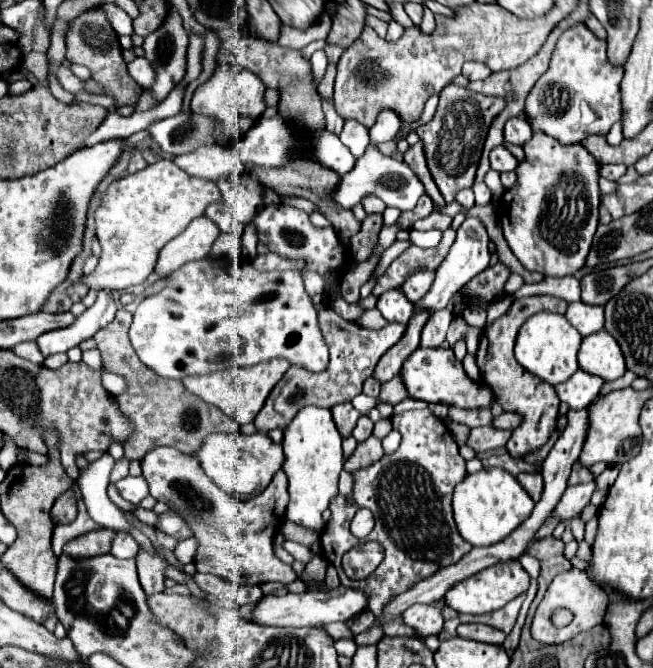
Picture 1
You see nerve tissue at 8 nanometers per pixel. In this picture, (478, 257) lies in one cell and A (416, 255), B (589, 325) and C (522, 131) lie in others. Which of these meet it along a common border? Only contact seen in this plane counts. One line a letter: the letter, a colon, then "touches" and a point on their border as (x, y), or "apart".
A: touches (448, 251)
B: apart
C: apart

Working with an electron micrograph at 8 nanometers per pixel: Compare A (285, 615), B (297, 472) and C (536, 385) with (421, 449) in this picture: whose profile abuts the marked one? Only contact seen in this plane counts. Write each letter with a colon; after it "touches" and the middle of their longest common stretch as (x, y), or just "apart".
A: touches (360, 589)
B: touches (331, 499)
C: apart

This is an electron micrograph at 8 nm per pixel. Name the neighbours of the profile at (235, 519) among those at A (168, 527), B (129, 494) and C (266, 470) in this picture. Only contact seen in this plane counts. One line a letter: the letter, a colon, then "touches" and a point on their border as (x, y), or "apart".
A: touches (182, 519)
B: touches (146, 483)
C: touches (225, 491)

